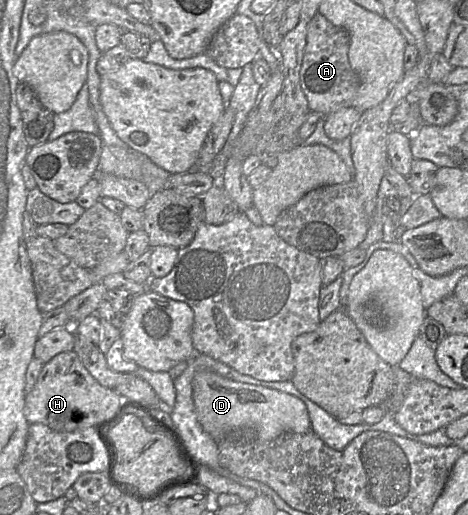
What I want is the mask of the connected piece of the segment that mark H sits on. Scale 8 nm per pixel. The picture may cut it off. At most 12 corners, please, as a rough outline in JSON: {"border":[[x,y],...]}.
{"border":[[74,351],[54,356],[26,394],[29,424],[99,427],[121,397]]}

